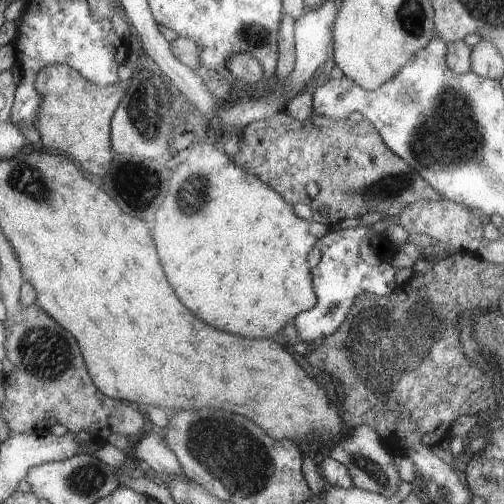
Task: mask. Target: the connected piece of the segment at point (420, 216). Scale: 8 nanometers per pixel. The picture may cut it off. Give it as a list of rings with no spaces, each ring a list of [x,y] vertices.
[[[420,199],[415,203],[407,204],[397,216],[396,220],[409,232],[410,236],[427,234],[438,241],[442,248],[447,250],[462,250],[475,253],[481,246],[483,239],[482,222],[465,206],[452,203],[448,199],[428,200]]]

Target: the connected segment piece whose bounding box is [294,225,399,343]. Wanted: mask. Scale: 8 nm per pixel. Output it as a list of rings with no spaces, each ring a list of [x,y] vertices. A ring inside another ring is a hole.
[[[358,225],[342,230],[330,227],[315,246],[321,252],[320,262],[311,270],[317,304],[294,318],[299,341],[306,343],[335,334],[344,323],[349,309],[358,300],[359,293],[386,297],[399,286],[395,277],[398,268],[390,260],[393,245],[383,234],[373,231],[371,226]]]

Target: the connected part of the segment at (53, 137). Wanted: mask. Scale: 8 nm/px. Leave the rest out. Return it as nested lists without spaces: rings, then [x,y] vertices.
[[[62,62],[44,67],[36,77],[35,87],[42,97],[35,120],[42,144],[50,150],[59,150],[74,161],[77,160],[86,172],[104,178],[110,163],[117,158],[111,147],[111,120],[124,96],[125,84],[116,82],[111,85],[97,85],[86,80],[77,69],[70,68],[70,65]]]

